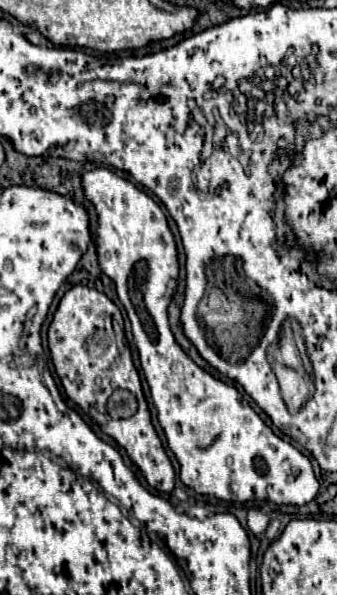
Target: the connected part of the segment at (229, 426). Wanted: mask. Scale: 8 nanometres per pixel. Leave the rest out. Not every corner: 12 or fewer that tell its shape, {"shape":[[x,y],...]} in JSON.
{"shape":[[85,172],[99,266],[131,320],[181,482],[303,506],[319,480],[177,344],[159,204]]}

